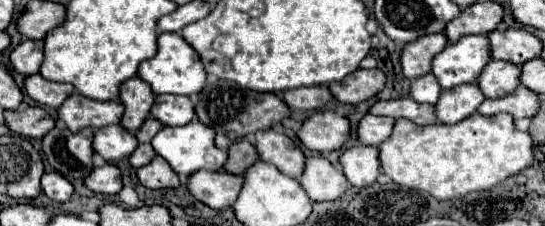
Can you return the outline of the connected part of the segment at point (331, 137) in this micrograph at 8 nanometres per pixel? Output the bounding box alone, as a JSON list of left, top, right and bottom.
[298,111,350,151]

